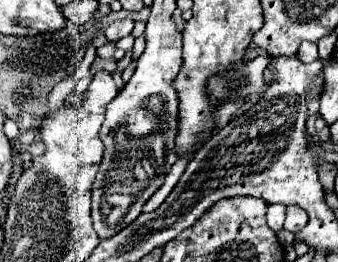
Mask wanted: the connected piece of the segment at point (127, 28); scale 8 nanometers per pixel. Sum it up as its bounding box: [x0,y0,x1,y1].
[106,20,134,42]

